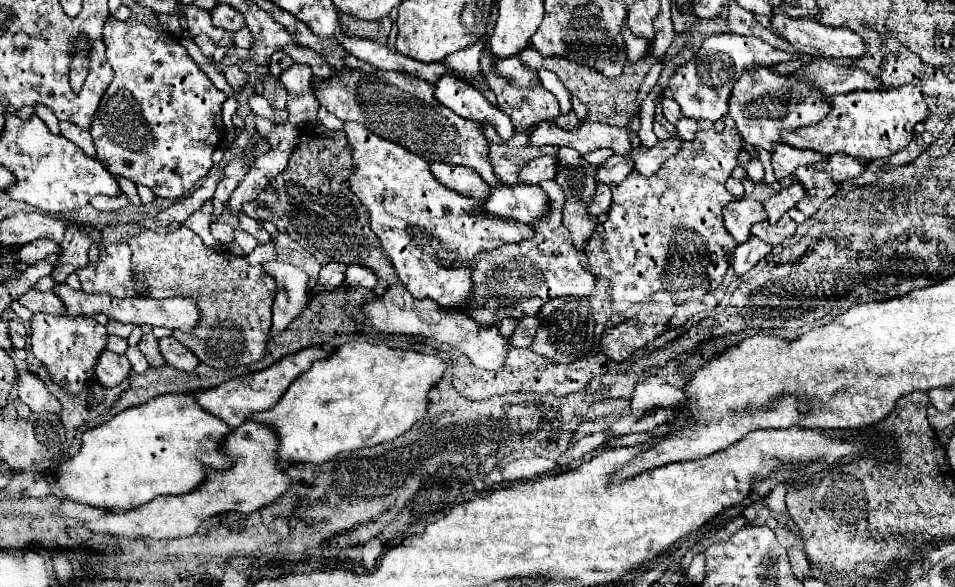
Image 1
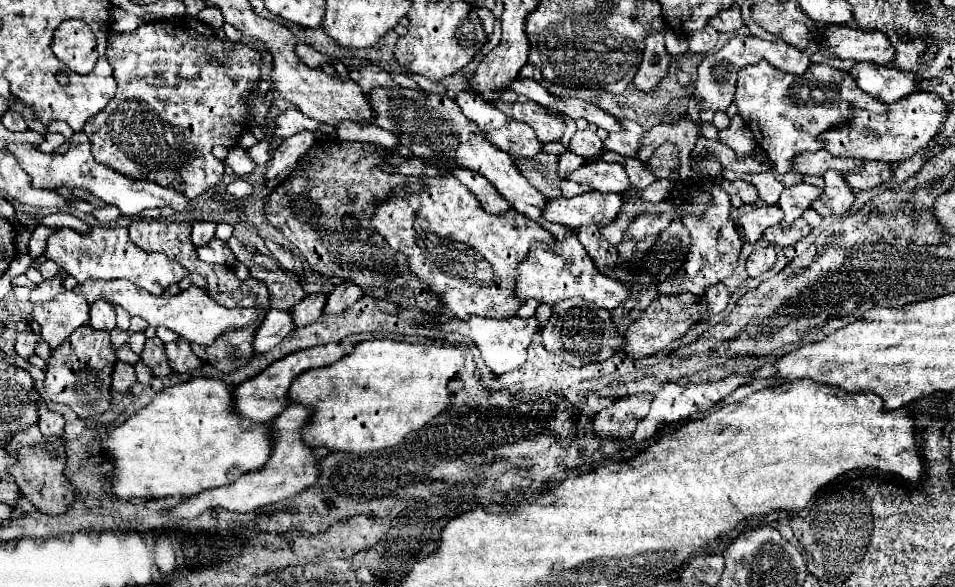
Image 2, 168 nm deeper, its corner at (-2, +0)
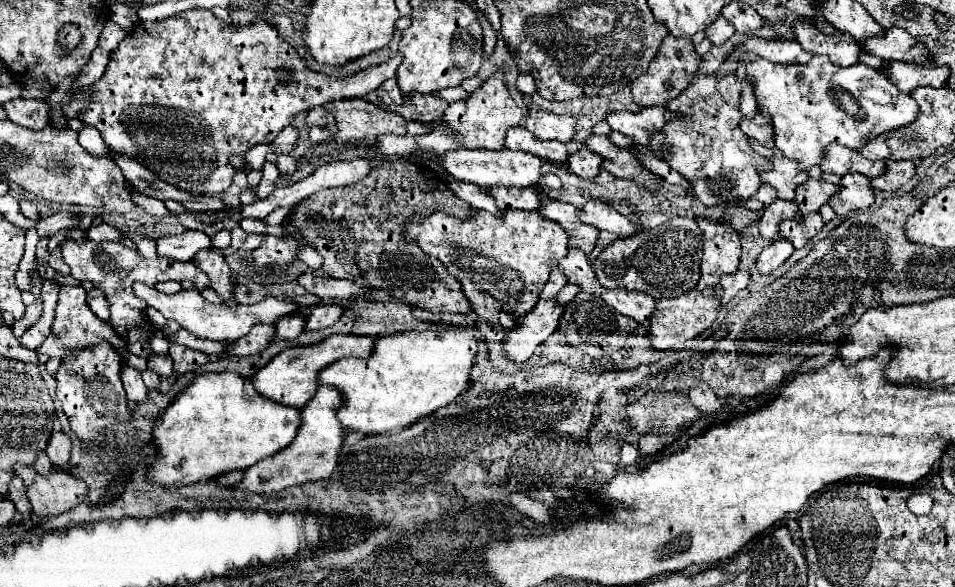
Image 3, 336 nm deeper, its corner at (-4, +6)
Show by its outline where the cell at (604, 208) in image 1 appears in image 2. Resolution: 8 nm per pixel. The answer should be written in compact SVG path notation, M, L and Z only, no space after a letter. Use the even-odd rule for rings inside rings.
M588 191L572 199L548 199L544 207L544 221L562 223L566 227L578 229L582 225L608 225L612 223L622 207L618 193Z

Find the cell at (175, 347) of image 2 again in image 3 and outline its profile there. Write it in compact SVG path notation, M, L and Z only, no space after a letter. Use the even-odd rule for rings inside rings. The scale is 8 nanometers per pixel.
M176 343L170 345L170 357L172 357L172 361L174 361L174 371L176 371L176 375L192 373L192 371L196 371L198 367L202 367L202 365L208 363L208 355L196 351L196 349L188 349L188 347L176 345Z

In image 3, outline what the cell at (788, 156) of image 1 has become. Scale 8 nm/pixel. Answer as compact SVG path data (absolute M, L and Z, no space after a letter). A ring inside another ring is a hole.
M830 145L828 147L820 169L826 171L826 173L840 175L840 177L846 175L846 173L862 173L870 179L880 177L882 173L886 173L884 161L874 161L872 163L860 151L848 149L848 147L842 147L842 145Z

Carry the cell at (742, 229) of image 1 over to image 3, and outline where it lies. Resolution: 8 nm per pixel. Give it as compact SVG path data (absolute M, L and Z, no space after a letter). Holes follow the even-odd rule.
M778 199L774 201L772 205L768 205L758 221L758 227L760 227L760 235L768 241L774 241L778 229L780 229L780 223L786 221L786 219L794 219L798 211L798 205L796 201L784 201L784 199Z

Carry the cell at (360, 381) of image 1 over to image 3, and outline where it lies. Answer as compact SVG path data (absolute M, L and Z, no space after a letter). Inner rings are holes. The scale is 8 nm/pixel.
M448 329L448 331L406 331L406 333L394 333L394 335L384 335L376 341L374 353L368 359L338 359L332 365L324 367L320 371L320 383L322 385L334 385L336 389L342 391L344 395L344 407L338 411L338 419L340 423L348 429L348 431L362 431L366 435L376 435L376 433L388 433L388 431L398 431L404 427L414 425L420 417L430 415L434 411L438 411L440 407L446 407L448 403L452 403L458 395L466 393L470 389L470 369L474 363L474 357L478 353L478 339L474 337L472 331L458 331L458 329Z

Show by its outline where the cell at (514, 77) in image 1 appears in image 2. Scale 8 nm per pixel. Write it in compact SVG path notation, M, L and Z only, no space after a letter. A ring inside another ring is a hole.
M532 101L512 103L512 117L516 121L522 121L522 123L528 123L530 127L534 127L534 131L542 143L558 141L566 127L564 119L560 115L552 115L552 111L540 107L538 103L532 103Z

